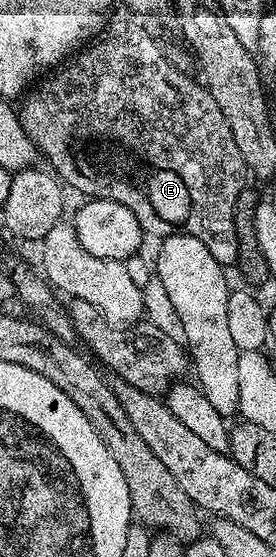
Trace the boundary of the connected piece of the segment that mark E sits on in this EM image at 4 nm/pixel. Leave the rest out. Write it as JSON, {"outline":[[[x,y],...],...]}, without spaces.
{"outline":[[[134,17],[119,18],[108,21],[102,34],[98,35],[90,44],[82,47],[78,52],[70,55],[54,72],[48,73],[34,88],[26,91],[23,102],[23,114],[21,110],[21,121],[25,132],[33,139],[35,145],[39,147],[40,155],[51,161],[50,169],[68,187],[71,186],[81,193],[87,194],[88,199],[108,198],[117,204],[125,204],[129,212],[133,212],[139,221],[139,227],[148,235],[164,233],[163,226],[171,226],[172,231],[191,234],[217,260],[224,268],[231,268],[238,263],[239,245],[237,244],[237,232],[235,231],[235,216],[239,202],[239,193],[243,190],[243,174],[245,167],[237,143],[233,138],[233,132],[227,126],[226,118],[221,112],[221,108],[214,102],[210,94],[198,81],[193,82],[186,78],[169,59],[163,55],[155,38],[142,26],[142,21]]]}

